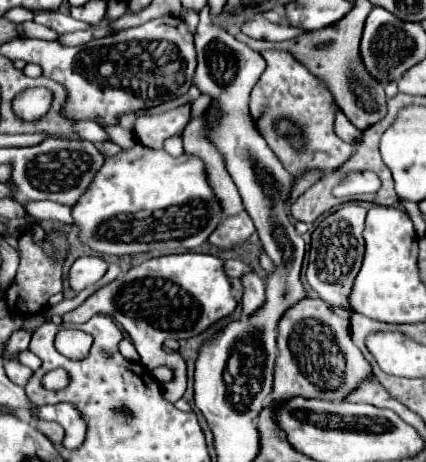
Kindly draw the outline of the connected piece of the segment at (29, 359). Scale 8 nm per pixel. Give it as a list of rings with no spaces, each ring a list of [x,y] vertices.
[[[26,349],[26,351],[22,351],[22,355],[18,355],[18,361],[20,363],[24,363],[26,367],[30,367],[32,371],[36,371],[40,365],[42,365],[42,361],[30,351],[30,349]]]

